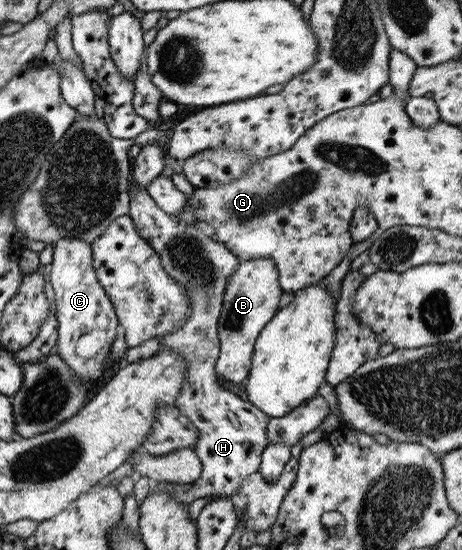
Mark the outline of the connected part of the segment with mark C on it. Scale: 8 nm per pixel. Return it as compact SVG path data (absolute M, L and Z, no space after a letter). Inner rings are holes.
M77 238L57 239L52 247L52 260L49 263L49 283L54 291L53 303L56 309L57 339L54 351L70 367L74 376L85 385L101 375L107 368L106 357L112 339L120 330L118 321L107 294L97 283L93 273L92 251L90 243ZM101 331L97 337L97 353L91 357L75 355L77 339L85 333Z

